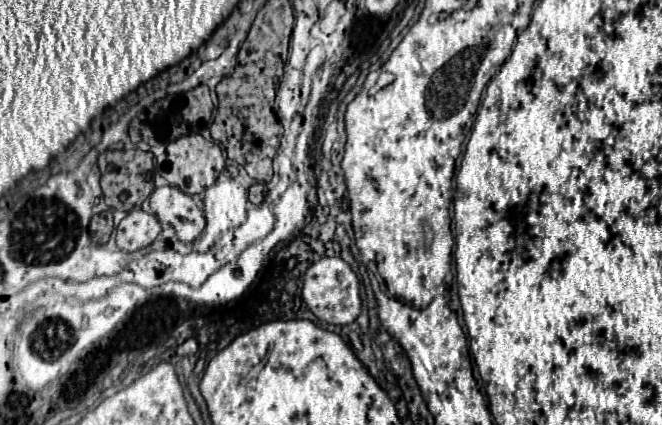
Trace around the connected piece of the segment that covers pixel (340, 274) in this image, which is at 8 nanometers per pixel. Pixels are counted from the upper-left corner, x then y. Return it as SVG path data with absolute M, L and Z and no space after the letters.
M324 256L306 270L302 298L310 312L328 324L352 324L360 314L360 282L352 268L338 256Z

